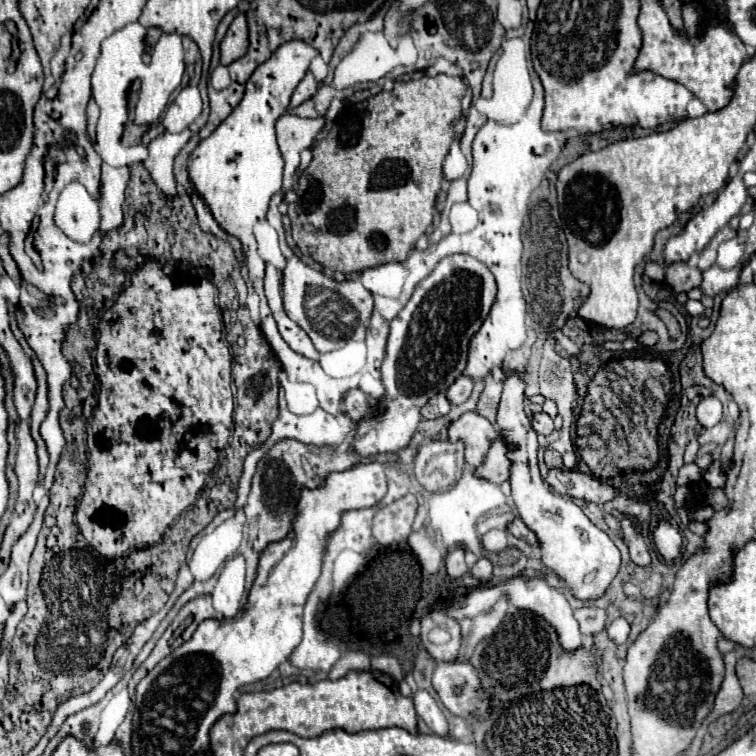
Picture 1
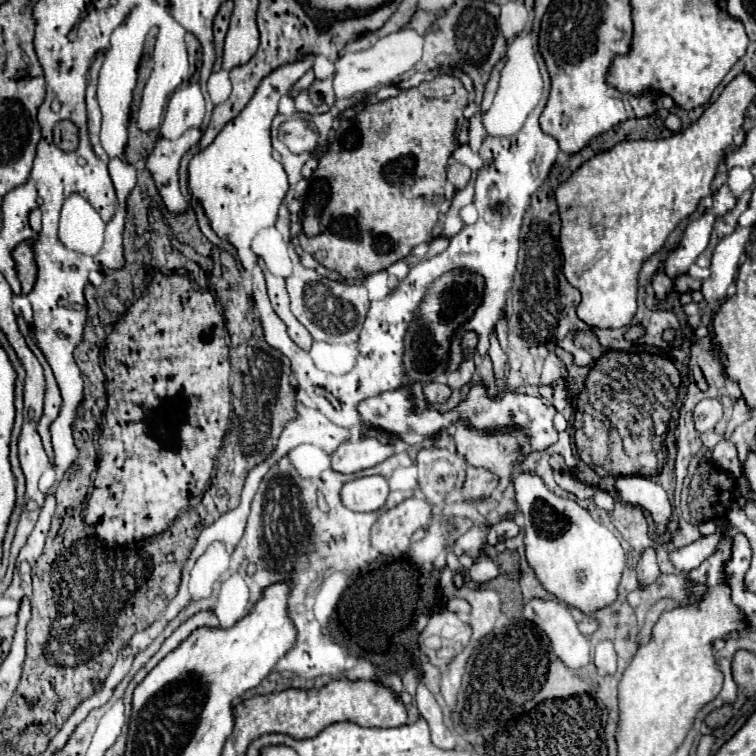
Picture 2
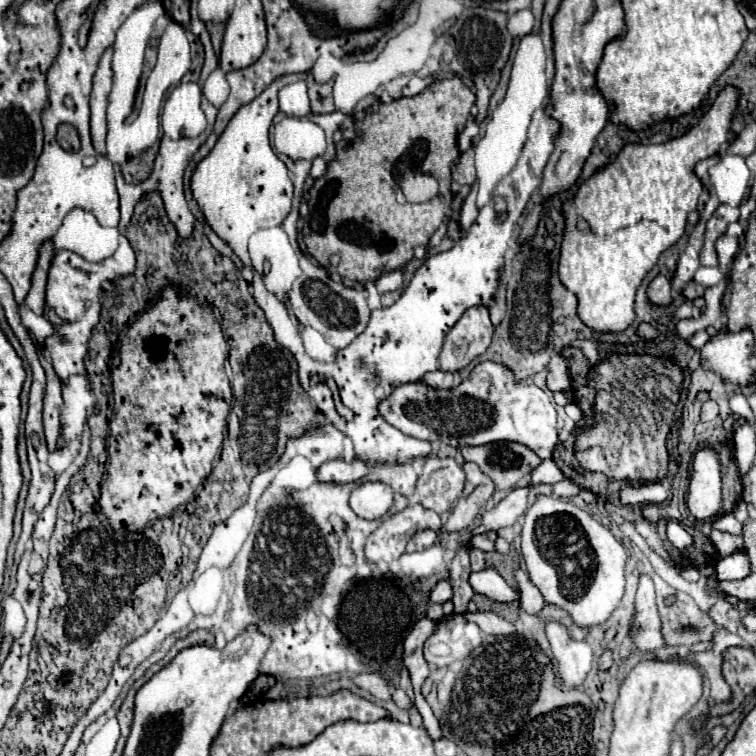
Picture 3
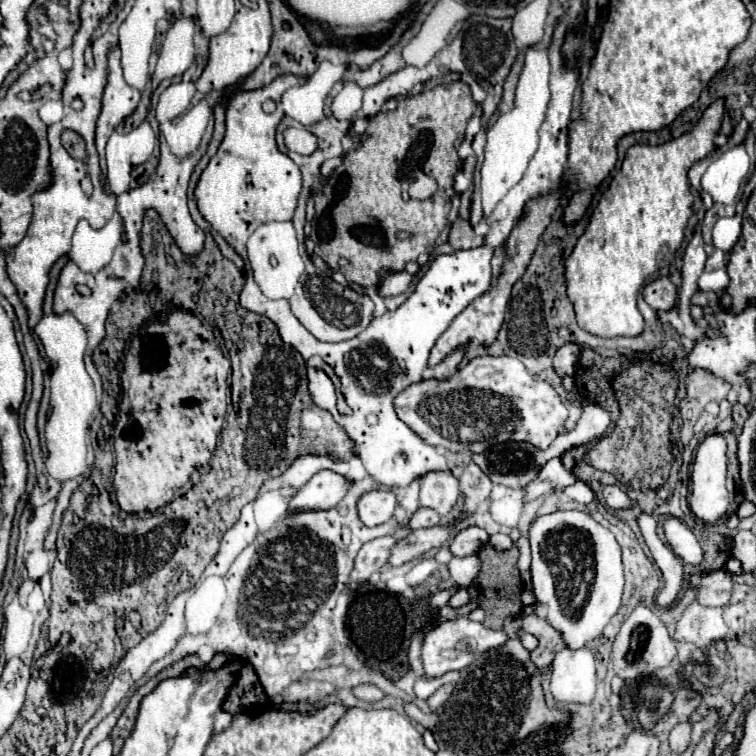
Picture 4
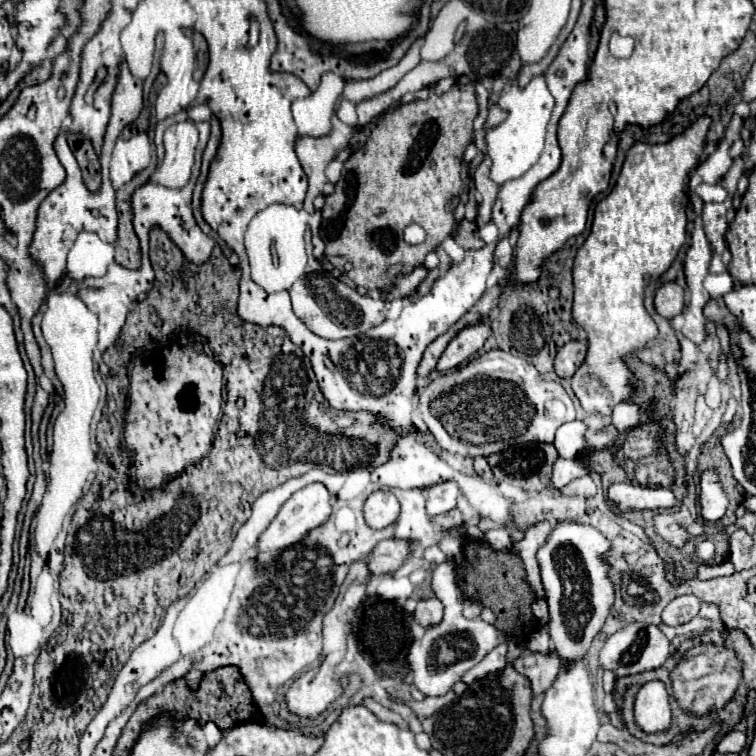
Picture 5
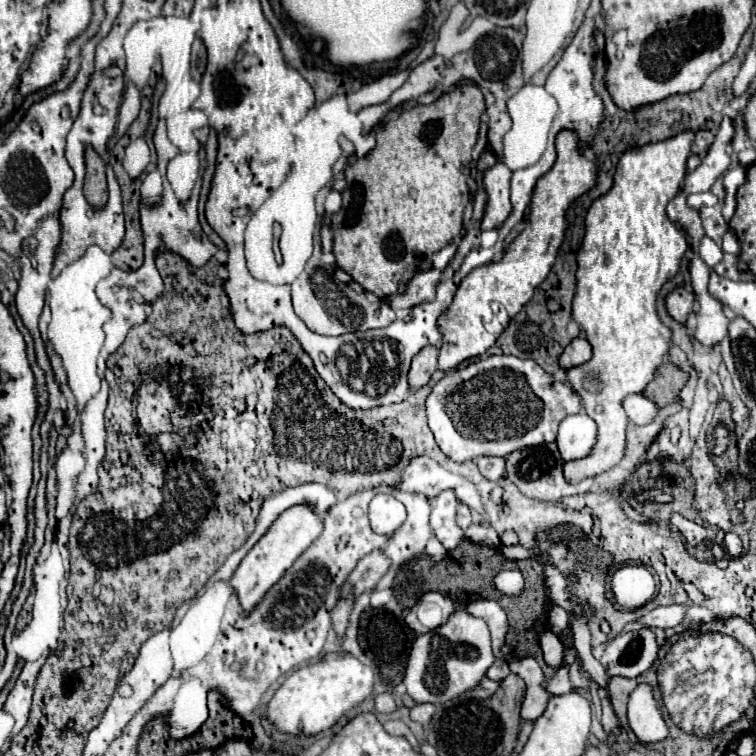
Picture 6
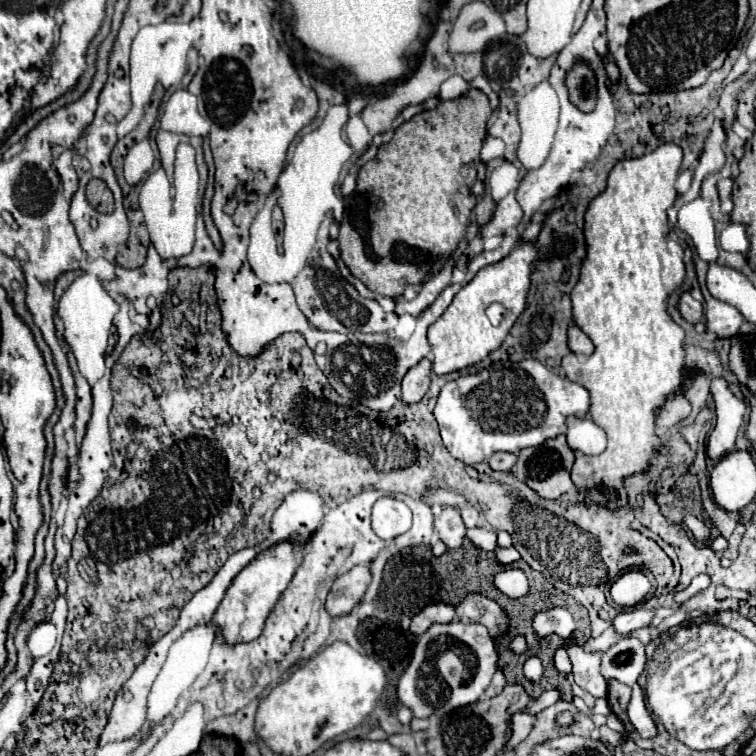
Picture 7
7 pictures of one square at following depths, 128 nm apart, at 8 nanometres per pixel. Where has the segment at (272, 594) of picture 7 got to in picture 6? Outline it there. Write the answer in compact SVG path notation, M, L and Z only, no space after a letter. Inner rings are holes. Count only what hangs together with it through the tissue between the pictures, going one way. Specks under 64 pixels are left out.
M306 504L292 506L270 526L266 536L262 536L256 542L256 546L246 554L246 558L240 562L238 570L230 578L230 586L240 600L244 616L248 616L248 612L252 612L256 604L260 604L260 600L264 598L264 592L268 592L268 588L272 588L280 580L280 576L284 576L284 572L302 556L302 552L320 534L322 534L322 520Z

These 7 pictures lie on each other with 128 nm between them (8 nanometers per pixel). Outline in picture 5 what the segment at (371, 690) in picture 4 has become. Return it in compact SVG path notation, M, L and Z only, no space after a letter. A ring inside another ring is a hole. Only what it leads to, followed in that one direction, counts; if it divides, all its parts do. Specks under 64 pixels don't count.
M366 698L364 704L366 704L366 708L368 708L380 722L390 722L390 724L396 724L398 728L408 728L408 724L402 720L402 716L398 716L398 714L394 714L392 710L380 706L380 704L374 702L372 698Z

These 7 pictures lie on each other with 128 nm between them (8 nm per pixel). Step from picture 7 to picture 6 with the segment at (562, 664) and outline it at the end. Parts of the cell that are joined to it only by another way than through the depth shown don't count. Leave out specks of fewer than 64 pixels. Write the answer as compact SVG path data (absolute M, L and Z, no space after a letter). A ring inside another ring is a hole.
M546 630L540 634L540 646L544 652L544 660L548 666L552 668L560 668L560 664L564 664L564 644L560 642L560 638Z

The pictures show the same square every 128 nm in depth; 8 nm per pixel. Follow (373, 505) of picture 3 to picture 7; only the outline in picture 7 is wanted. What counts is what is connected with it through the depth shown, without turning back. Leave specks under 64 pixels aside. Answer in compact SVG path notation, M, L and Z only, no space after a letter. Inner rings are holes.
M392 496L380 498L372 508L372 528L382 540L392 540L412 526L410 508Z

